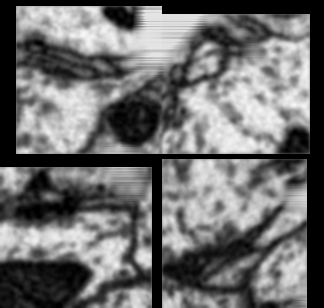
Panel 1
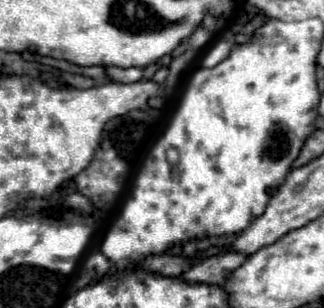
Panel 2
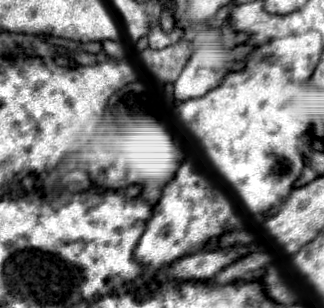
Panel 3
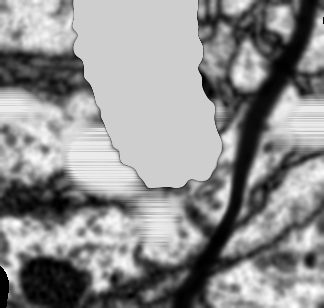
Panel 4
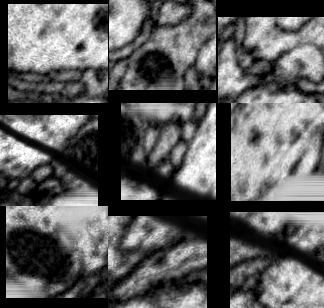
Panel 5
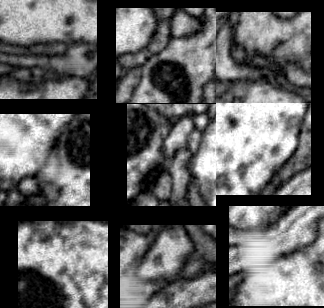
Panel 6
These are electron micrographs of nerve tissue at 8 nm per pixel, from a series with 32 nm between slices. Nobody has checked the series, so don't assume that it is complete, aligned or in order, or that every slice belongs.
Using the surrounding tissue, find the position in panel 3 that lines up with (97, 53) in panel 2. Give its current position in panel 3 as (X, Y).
(97, 30)

